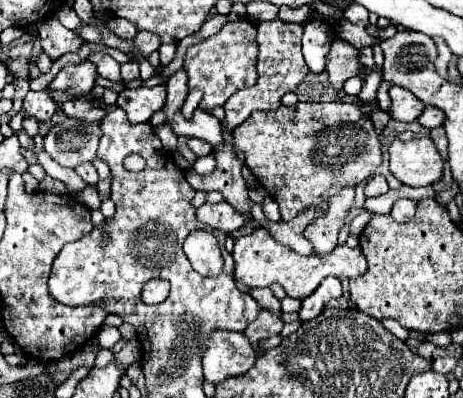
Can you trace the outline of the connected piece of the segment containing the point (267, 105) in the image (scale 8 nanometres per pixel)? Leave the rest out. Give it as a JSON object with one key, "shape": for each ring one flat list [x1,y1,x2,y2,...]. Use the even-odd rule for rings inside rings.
{"shape":[[281,19,275,21,261,21,257,25,257,43,259,43,259,59,257,59,257,73,259,79,251,89,241,89,225,103,225,125,227,129,239,127,253,111,271,111,281,105,281,97,289,91,295,91,305,75,307,75,307,63,301,55,301,35,303,25,301,23,285,23]]}

